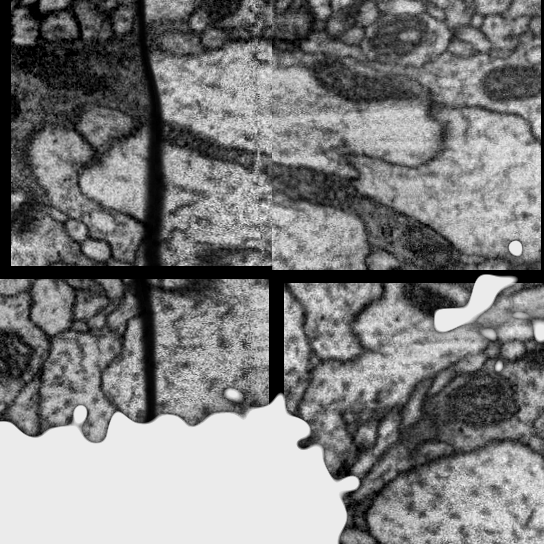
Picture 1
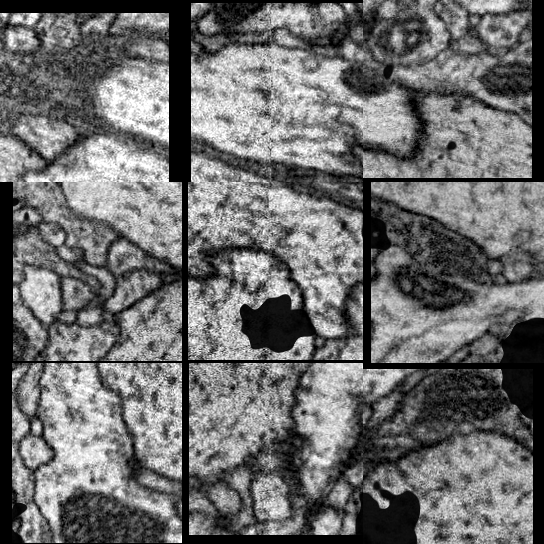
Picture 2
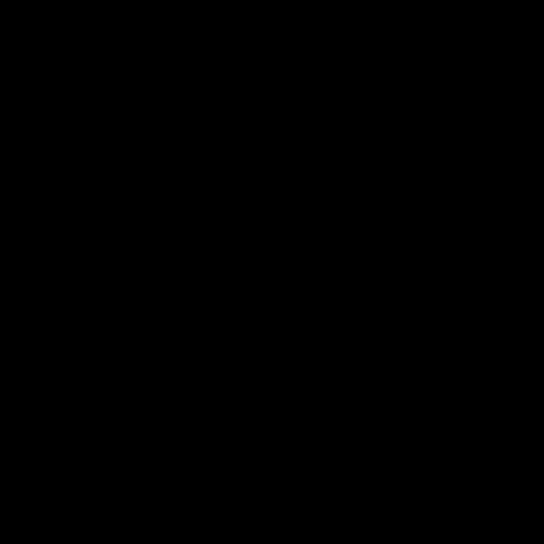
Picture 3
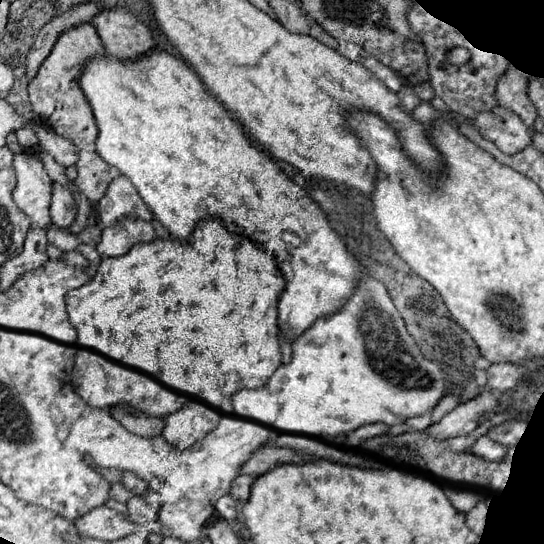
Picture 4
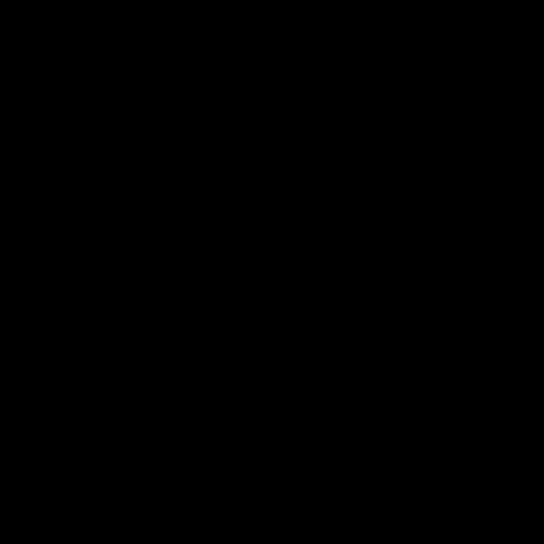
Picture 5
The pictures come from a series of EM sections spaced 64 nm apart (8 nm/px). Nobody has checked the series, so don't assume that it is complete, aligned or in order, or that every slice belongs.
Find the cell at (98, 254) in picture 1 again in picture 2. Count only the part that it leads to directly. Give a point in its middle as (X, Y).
(70, 255)

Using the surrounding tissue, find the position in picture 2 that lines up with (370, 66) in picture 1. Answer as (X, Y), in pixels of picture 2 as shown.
(374, 64)

